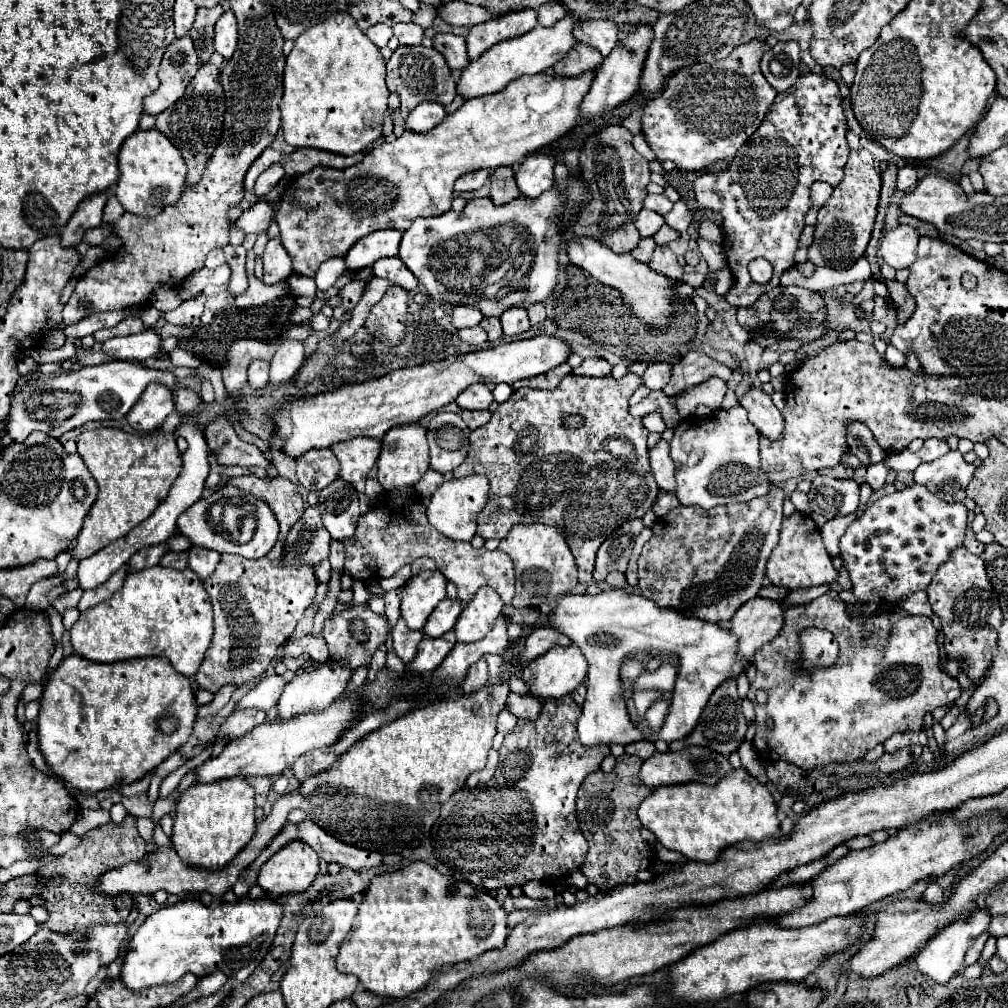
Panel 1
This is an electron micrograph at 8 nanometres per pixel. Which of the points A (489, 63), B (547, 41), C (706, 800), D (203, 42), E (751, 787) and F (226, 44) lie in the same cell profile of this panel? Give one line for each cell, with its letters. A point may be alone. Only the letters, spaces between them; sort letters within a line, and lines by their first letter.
A B
C E
D
F

